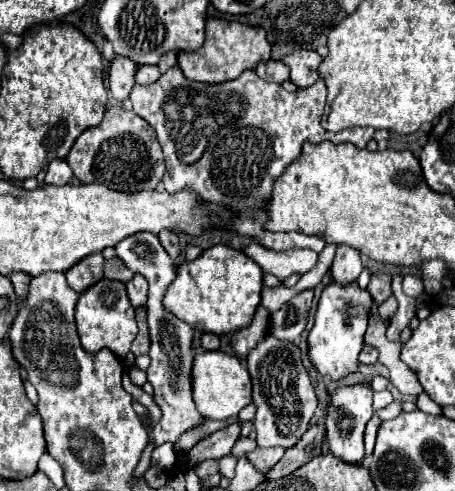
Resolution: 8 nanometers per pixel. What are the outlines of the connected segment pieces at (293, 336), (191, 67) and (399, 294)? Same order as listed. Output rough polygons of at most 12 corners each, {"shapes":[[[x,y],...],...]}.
{"shapes":[[[304,290],[272,314],[272,336],[298,344],[314,292]],[[206,18],[206,42],[178,52],[188,80],[228,82],[270,58],[262,26]],[[394,290],[396,314],[388,320],[386,338],[396,342],[416,314],[414,298]]]}

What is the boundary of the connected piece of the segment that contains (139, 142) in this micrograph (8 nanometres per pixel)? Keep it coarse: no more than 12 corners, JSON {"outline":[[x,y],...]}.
{"outline":[[108,108],[66,160],[80,182],[156,190],[162,148],[132,110]]}

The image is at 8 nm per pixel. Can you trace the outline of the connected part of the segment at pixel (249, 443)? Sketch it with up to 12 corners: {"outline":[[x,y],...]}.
{"outline":[[240,437],[231,450],[237,458],[257,447],[255,440]]}

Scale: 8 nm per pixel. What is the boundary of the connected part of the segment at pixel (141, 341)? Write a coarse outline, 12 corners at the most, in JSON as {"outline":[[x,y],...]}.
{"outline":[[146,306],[136,310],[138,336],[132,342],[134,356],[148,354],[150,334]]}

